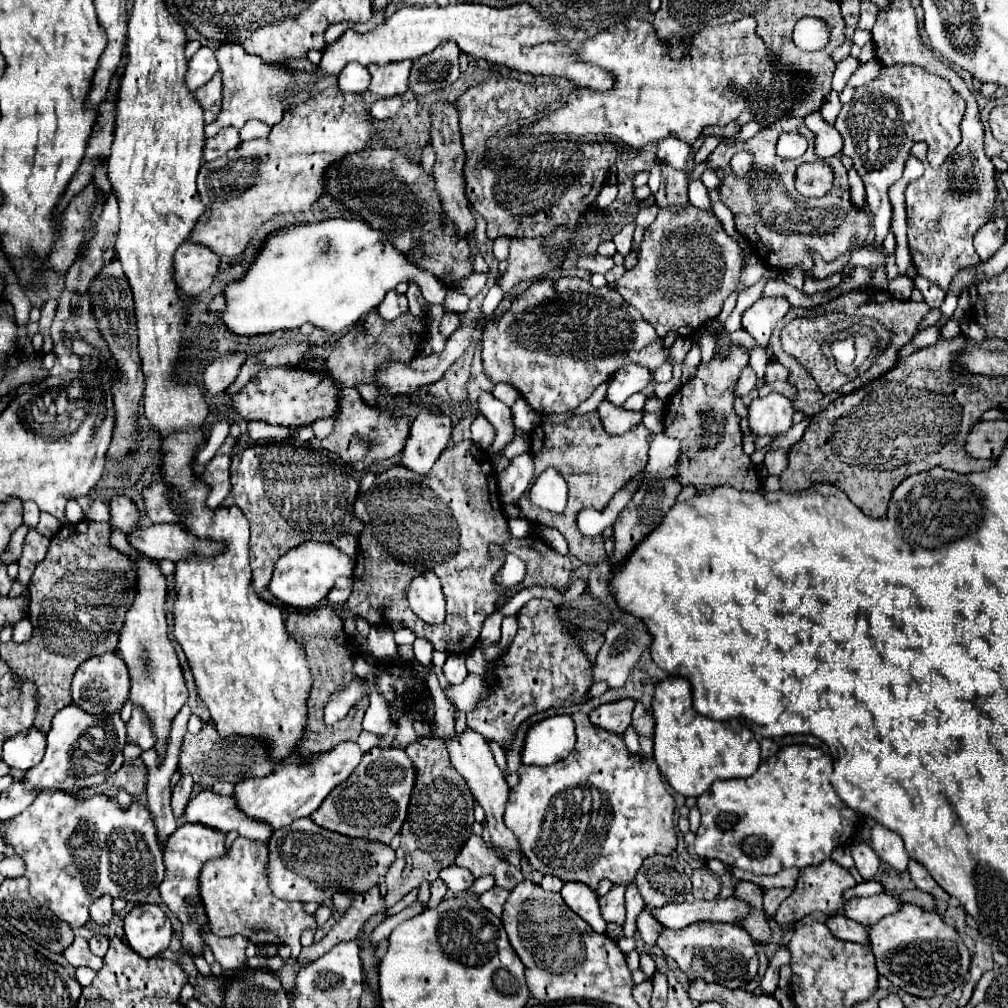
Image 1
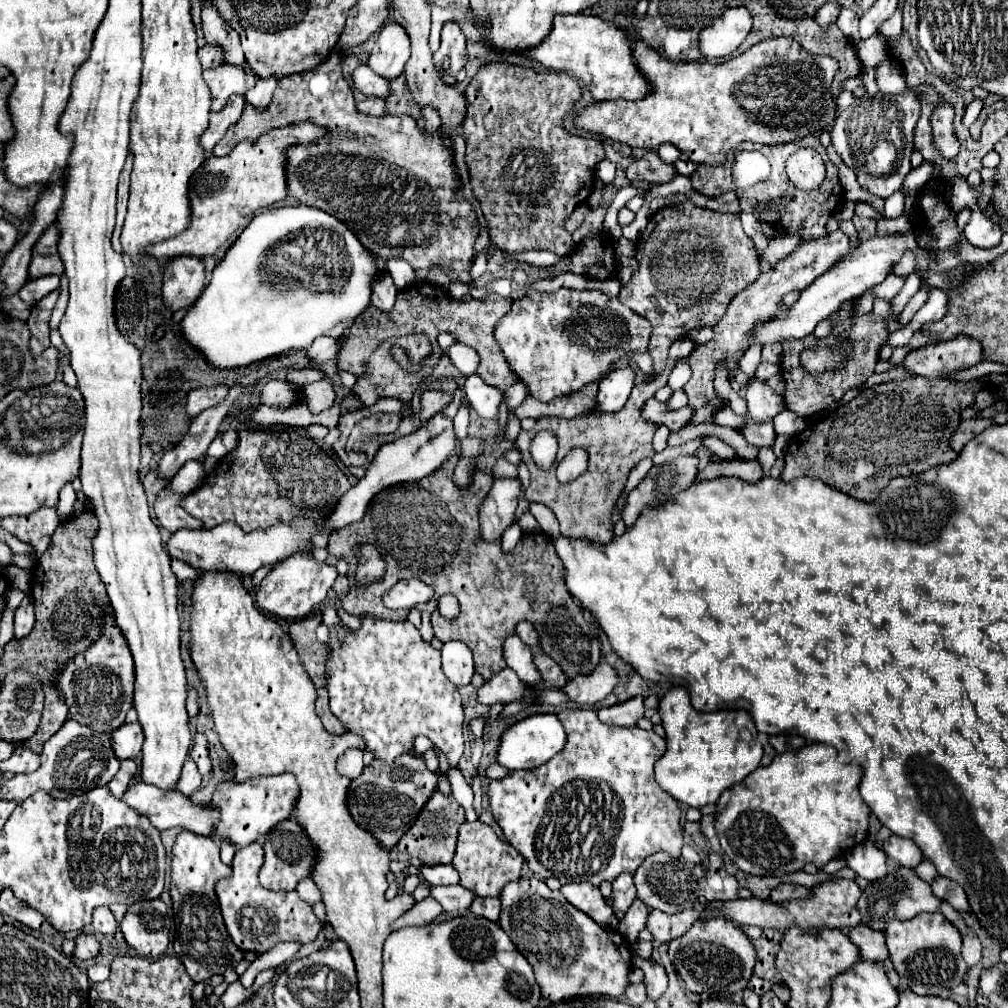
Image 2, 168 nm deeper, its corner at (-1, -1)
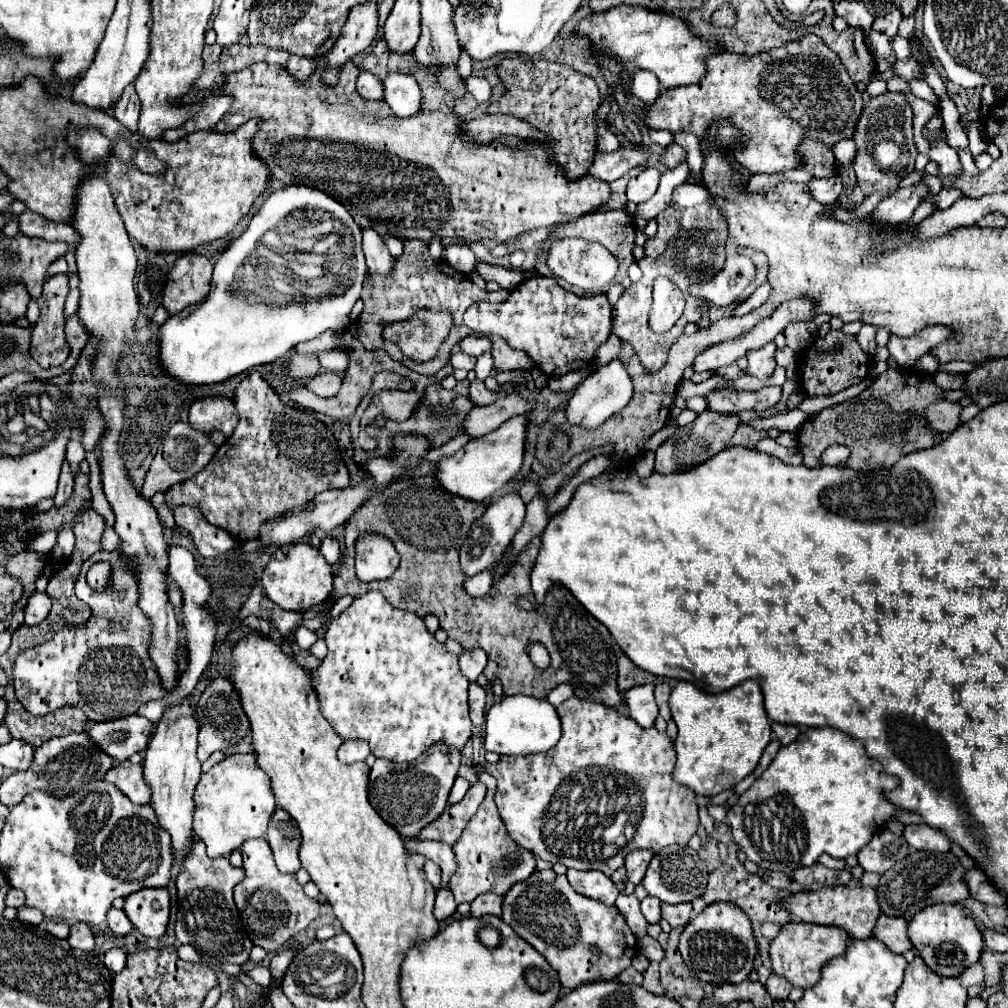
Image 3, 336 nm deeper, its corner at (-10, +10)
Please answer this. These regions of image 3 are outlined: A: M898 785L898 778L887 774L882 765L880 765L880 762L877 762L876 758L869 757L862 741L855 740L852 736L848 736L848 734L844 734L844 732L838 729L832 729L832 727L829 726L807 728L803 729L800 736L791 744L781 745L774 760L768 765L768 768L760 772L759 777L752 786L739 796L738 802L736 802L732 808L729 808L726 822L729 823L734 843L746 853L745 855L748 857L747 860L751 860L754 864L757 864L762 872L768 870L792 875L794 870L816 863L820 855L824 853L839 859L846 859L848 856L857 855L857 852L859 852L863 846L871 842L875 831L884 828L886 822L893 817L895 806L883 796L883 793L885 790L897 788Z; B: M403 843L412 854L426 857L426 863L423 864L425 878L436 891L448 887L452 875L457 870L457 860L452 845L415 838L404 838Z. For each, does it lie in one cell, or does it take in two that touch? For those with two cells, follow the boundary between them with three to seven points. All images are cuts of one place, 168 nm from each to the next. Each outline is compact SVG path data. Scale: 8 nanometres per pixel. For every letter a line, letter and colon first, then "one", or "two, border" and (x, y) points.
A: one
B: two, border (426, 859), (430, 859), (439, 867), (441, 887)

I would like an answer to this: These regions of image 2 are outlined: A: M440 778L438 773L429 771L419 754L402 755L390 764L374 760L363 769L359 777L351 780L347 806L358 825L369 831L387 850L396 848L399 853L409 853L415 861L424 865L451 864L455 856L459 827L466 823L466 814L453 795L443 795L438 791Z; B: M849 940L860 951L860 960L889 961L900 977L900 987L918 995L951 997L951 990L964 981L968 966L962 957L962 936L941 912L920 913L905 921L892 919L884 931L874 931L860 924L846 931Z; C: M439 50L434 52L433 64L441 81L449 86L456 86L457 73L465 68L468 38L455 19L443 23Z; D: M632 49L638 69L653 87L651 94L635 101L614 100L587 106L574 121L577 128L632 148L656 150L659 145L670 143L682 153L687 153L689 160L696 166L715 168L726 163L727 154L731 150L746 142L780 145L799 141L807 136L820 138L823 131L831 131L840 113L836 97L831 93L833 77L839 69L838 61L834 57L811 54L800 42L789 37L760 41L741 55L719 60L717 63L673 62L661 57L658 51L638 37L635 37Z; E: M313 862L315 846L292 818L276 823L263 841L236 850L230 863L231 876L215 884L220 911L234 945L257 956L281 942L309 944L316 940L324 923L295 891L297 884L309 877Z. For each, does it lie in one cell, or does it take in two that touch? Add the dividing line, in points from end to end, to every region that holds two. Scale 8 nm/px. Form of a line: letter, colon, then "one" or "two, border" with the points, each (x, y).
A: two, border (437, 791), (426, 802), (413, 824), (400, 837), (395, 845), (396, 847)
B: two, border (883, 931), (886, 946), (889, 960)
C: one
D: one
E: two, border (262, 841), (263, 861), (257, 875), (259, 883), (265, 888), (294, 891)

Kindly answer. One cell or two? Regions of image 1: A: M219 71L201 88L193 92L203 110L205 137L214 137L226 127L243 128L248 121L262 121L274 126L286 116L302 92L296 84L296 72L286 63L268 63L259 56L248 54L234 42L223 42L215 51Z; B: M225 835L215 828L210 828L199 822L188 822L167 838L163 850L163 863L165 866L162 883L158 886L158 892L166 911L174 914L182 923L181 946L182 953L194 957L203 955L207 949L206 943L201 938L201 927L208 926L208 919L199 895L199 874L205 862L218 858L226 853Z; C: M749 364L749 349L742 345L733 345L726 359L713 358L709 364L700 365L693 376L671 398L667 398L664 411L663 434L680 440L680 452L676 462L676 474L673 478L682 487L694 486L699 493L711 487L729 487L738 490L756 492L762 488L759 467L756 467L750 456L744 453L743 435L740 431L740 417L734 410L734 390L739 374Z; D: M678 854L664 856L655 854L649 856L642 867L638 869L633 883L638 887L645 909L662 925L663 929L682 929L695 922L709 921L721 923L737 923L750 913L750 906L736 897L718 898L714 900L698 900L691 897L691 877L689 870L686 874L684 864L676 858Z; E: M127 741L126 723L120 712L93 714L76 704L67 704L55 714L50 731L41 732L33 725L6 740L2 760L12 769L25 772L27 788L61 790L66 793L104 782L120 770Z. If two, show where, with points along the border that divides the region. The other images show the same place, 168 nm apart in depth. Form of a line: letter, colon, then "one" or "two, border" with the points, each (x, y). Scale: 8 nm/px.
A: two, border (219, 70), (222, 84), (219, 112), (213, 120), (205, 125)
B: one
C: one
D: two, border (692, 899), (681, 902), (669, 902), (660, 907), (648, 909)
E: two, border (47, 733), (43, 756), (38, 763), (25, 772)

